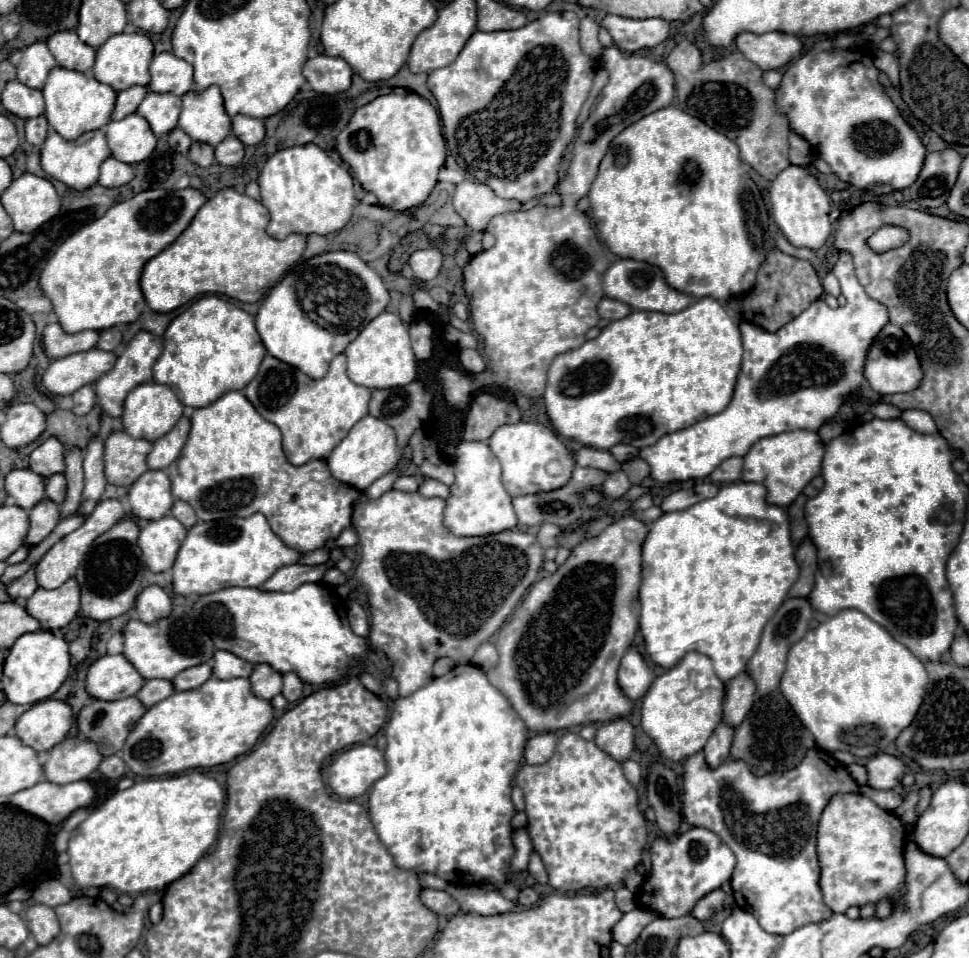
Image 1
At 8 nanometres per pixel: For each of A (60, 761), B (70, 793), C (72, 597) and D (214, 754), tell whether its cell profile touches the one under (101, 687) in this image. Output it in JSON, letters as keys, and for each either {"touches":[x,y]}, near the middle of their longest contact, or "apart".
{"A":"apart","B":"apart","C":"apart","D":"apart"}

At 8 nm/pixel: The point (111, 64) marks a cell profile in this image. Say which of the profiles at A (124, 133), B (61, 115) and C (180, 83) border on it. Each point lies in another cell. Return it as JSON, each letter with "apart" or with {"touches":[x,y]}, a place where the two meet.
{"A":"apart","B":{"touches":[102,82]},"C":{"touches":[148,70]}}

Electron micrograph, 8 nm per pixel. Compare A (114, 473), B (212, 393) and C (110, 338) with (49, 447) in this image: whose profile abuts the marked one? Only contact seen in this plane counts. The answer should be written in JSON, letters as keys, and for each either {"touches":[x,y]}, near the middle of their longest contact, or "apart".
{"A":"apart","B":"apart","C":"apart"}

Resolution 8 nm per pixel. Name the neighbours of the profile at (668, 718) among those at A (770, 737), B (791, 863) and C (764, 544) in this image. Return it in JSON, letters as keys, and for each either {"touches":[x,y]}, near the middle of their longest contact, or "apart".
{"A":"apart","B":{"touches":[692,755]},"C":{"touches":[704,655]}}

